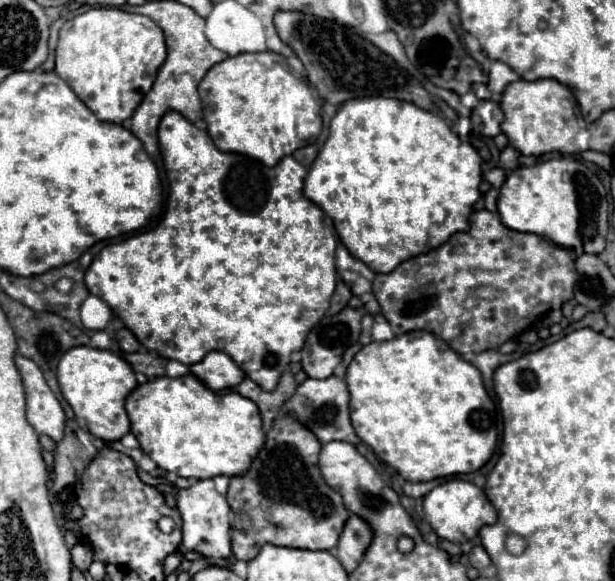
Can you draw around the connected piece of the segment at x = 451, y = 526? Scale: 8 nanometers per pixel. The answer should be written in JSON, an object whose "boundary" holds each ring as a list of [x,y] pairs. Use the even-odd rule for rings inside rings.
{"boundary":[[[452,478],[452,480],[446,480],[446,482],[438,484],[436,488],[432,488],[424,496],[424,516],[426,516],[426,522],[432,526],[432,530],[440,538],[462,544],[462,542],[472,540],[484,524],[494,524],[496,522],[496,508],[486,498],[482,488],[478,488],[472,482]]]}

